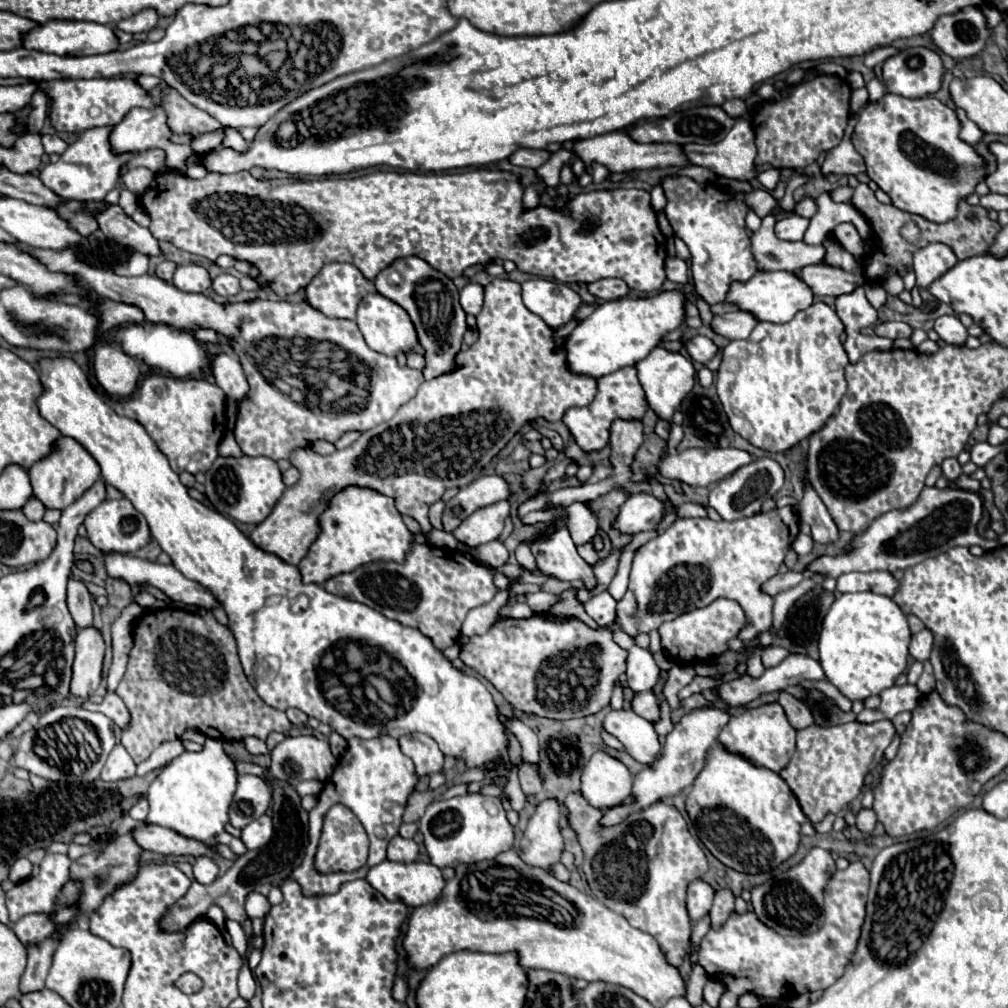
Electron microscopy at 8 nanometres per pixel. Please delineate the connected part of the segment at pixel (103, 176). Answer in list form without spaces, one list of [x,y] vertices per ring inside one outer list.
[[[94,127],[94,129],[84,131],[72,145],[68,145],[66,153],[60,155],[58,163],[46,165],[40,171],[40,179],[44,181],[44,185],[50,187],[54,193],[58,193],[64,199],[102,201],[106,197],[106,193],[118,185],[120,165],[132,157],[130,153],[114,155],[110,151],[108,133],[110,133],[110,127]]]

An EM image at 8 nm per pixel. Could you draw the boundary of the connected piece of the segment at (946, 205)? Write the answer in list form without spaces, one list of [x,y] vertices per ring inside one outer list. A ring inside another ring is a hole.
[[[886,93],[880,101],[868,103],[868,107],[862,109],[852,133],[852,143],[854,149],[864,157],[866,175],[892,199],[892,205],[906,213],[916,213],[932,223],[956,219],[958,203],[976,193],[976,185],[988,177],[986,161],[970,143],[960,139],[960,121],[956,111],[936,97],[906,99]],[[906,133],[916,137],[920,145],[928,145],[930,153],[942,153],[944,159],[956,165],[956,173],[944,175],[924,167],[922,163],[916,163],[916,155],[910,155],[904,147]]]

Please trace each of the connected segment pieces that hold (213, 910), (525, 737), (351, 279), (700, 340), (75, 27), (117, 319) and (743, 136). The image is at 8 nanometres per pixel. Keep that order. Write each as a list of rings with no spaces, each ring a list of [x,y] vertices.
[[[212,905],[204,915],[200,915],[198,919],[208,919],[210,923],[216,923],[216,927],[220,927],[220,931],[224,931],[224,911],[218,905]]]
[[[510,720],[509,725],[510,730],[522,745],[522,761],[528,765],[538,765],[540,748],[537,735],[519,720]]]
[[[328,263],[320,269],[320,273],[310,281],[306,287],[306,303],[310,307],[316,307],[316,311],[334,317],[334,319],[354,319],[356,307],[364,295],[376,293],[374,281],[364,279],[362,271],[352,263]]]
[[[696,335],[692,337],[688,343],[688,353],[692,357],[692,361],[698,361],[698,363],[708,363],[716,353],[718,353],[718,347],[712,343],[712,339],[704,337],[704,335]]]
[[[48,21],[46,25],[38,25],[24,37],[24,47],[44,51],[44,53],[54,53],[54,55],[80,57],[80,55],[100,55],[100,53],[118,51],[120,41],[112,25],[82,23],[82,21]]]
[[[106,299],[102,305],[98,305],[98,315],[100,315],[100,331],[108,331],[116,325],[124,323],[142,323],[144,313],[138,307],[116,303],[112,299]]]
[[[738,117],[736,119],[736,125],[734,129],[720,141],[720,143],[714,143],[714,145],[684,145],[684,153],[688,155],[690,163],[692,165],[700,165],[700,167],[706,167],[722,177],[728,177],[728,179],[738,179],[738,181],[752,181],[752,179],[758,179],[758,183],[766,189],[766,191],[774,191],[780,183],[780,177],[782,173],[778,169],[766,169],[766,171],[758,171],[756,169],[756,143],[754,143],[754,131],[752,131],[752,125],[750,121]]]

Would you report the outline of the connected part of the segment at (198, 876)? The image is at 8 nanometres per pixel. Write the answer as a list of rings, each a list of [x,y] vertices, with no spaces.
[[[208,855],[196,857],[196,863],[192,865],[192,869],[194,869],[194,879],[204,885],[212,883],[218,877],[218,865],[214,859],[208,859]]]

